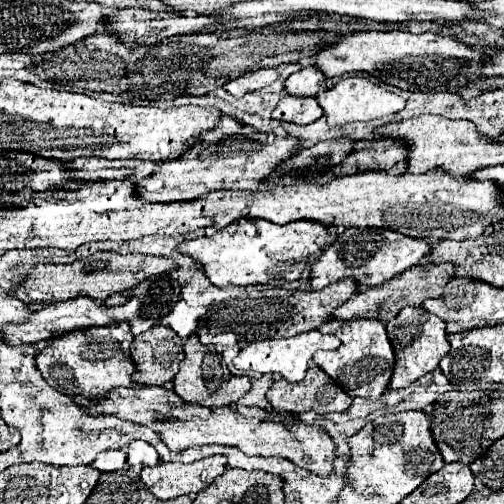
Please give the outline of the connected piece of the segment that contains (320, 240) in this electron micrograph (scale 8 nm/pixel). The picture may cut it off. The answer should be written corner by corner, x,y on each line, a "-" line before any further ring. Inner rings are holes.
239,219
211,237
197,237
183,241
177,249
189,253
205,269
205,275
217,287
231,285
273,285
283,287
285,283
297,281
311,259
317,259
333,241
337,233
331,233
327,225
311,219
299,219
287,225
275,225
265,219

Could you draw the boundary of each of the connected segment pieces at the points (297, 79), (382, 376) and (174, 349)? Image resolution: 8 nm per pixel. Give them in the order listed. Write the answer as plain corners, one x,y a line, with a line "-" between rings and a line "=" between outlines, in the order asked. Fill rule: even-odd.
307,65
289,75
289,79
285,81
285,91
299,97
315,97
319,91
325,89
325,79
327,77
315,65
=
353,319
337,329
335,335
341,339
341,347
335,351
317,351
313,361
351,397
377,401
387,391
395,365
395,351
387,337
385,325
375,319
=
163,325
137,335
131,353
137,361
135,381
141,385
163,385
171,381
179,371
179,363
185,359
183,339

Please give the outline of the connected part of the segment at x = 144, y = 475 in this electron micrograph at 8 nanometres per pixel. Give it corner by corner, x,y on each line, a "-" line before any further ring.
211,455
195,463
159,463
155,467
141,469
141,481
159,499
171,499
179,495
195,495
203,491
215,477
223,475
227,459
223,455

